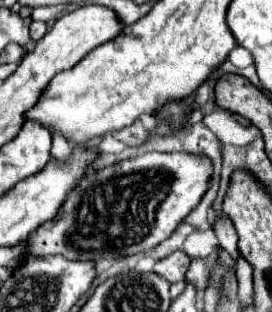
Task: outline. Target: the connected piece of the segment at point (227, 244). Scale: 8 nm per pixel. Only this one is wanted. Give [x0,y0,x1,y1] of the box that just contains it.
[212,217,240,261]

